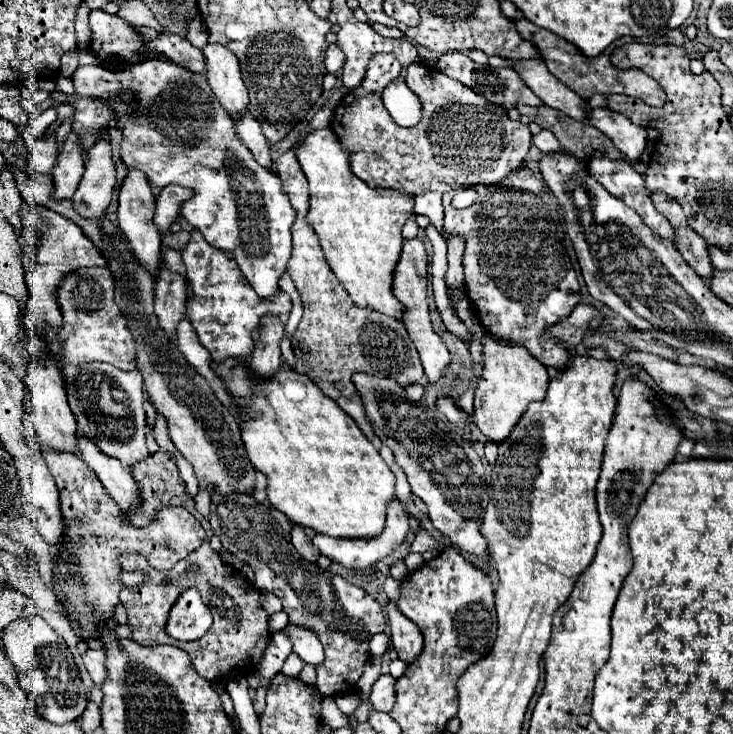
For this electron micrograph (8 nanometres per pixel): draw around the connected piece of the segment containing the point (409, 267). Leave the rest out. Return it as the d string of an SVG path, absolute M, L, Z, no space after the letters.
M412 238L412 240L404 240L404 248L396 266L396 276L394 276L394 284L392 284L392 292L394 296L406 306L406 314L404 314L404 326L412 338L412 342L418 348L424 372L430 380L430 384L436 384L444 372L450 366L450 350L446 348L444 340L434 332L430 316L428 316L428 302L426 302L426 290L428 290L428 256L426 250L422 246L420 238Z

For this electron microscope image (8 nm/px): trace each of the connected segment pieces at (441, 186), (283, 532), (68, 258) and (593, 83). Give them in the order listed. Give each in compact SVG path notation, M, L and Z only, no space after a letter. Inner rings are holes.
M376 54L368 64L360 88L348 92L334 110L332 130L336 132L340 144L350 152L350 168L360 180L364 180L374 188L394 188L412 196L426 190L436 190L444 194L472 184L500 184L500 180L504 180L514 168L518 168L524 162L532 144L532 134L528 126L510 120L506 110L486 102L480 94L472 92L468 86L456 82L454 78L444 76L432 66L424 66L424 64L408 66L408 86L422 98L424 116L412 128L396 126L394 120L388 116L388 112L384 110L384 104L380 102L380 92L386 88L388 80L394 80L398 74L400 74L400 64L392 54Z
M212 494L208 520L212 532L222 540L222 546L254 568L254 586L276 594L292 624L318 632L326 654L324 662L316 666L316 686L320 694L334 696L352 690L368 662L370 638L386 628L380 604L344 578L300 560L292 546L292 522L276 508L260 504L252 496Z
M30 206L28 210L20 210L22 216L22 238L26 242L24 246L24 270L26 270L26 286L28 286L28 302L26 302L26 316L24 316L24 326L26 326L26 334L28 336L38 336L44 338L46 336L46 322L58 326L62 316L56 304L56 288L60 284L60 280L68 274L74 272L82 266L104 266L104 256L100 256L100 252L96 252L96 246L90 244L90 240L84 236L82 228L78 224L74 224L72 220L44 208L44 206Z
M528 18L516 20L516 30L520 32L520 36L522 36L524 40L532 42L532 44L540 50L540 56L542 56L542 60L546 62L548 70L550 70L558 80L562 80L568 88L572 88L576 94L580 94L582 98L590 98L592 94L628 94L628 96L636 96L636 98L640 98L640 100L644 100L644 102L650 104L650 106L662 106L664 100L666 100L666 94L664 94L664 90L660 88L660 84L656 84L656 82L652 82L652 80L642 80L642 82L640 82L640 78L638 78L638 80L630 80L630 72L628 72L628 70L620 70L620 68L616 68L616 66L612 64L610 54L612 54L618 46L630 42L628 36L626 36L626 38L618 38L618 40L616 40L614 44L610 44L600 56L588 58L588 56L584 56L582 52L578 52L578 48L576 48L574 44L570 44L568 40L556 36L556 34L550 32L550 30L544 30L544 28L532 24Z

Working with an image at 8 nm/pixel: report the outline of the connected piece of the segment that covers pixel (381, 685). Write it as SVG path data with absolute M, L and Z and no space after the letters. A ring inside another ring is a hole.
M382 674L372 686L372 706L382 712L390 712L394 706L394 684L396 680L390 674Z

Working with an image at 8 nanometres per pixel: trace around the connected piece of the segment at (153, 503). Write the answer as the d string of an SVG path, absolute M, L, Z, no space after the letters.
M156 452L150 454L146 460L142 460L140 464L136 464L132 470L132 476L138 480L140 488L142 488L142 498L144 498L144 508L142 510L134 510L130 512L130 522L136 526L146 526L152 522L152 518L156 516L158 508L166 508L166 506L182 506L186 508L192 516L198 514L196 506L194 506L194 498L186 492L186 484L180 478L178 466L176 462L166 454L166 452Z

